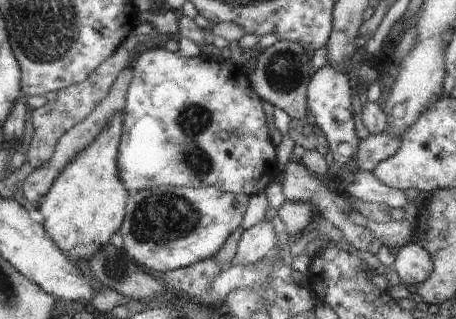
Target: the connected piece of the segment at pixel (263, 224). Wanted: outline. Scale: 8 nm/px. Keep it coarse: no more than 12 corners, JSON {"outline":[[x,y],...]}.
{"outline":[[272,219],[244,231],[233,261],[252,263],[269,256],[277,244]]}

